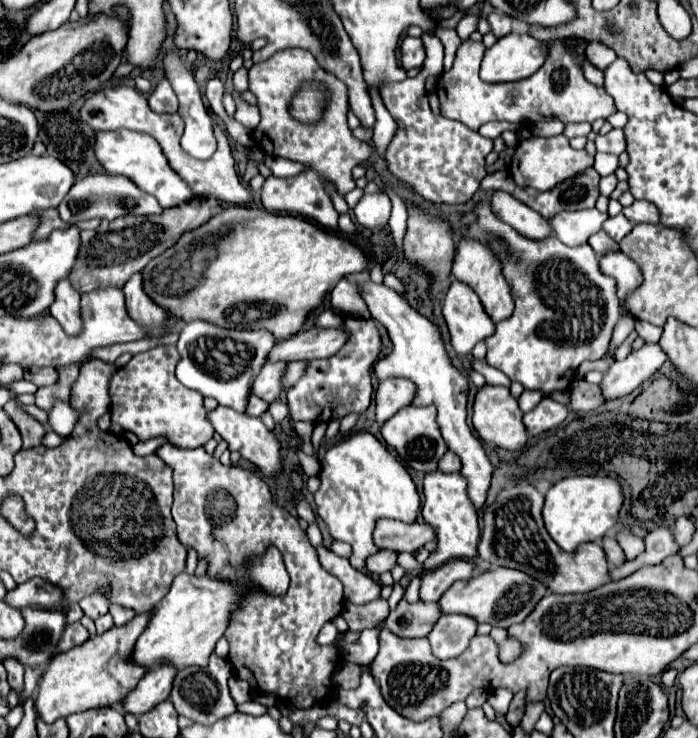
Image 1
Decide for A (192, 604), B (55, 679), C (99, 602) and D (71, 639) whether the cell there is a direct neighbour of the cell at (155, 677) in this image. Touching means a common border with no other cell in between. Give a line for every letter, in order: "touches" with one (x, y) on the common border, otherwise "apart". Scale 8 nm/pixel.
A: touches (165, 663)
B: touches (133, 688)
C: apart
D: apart

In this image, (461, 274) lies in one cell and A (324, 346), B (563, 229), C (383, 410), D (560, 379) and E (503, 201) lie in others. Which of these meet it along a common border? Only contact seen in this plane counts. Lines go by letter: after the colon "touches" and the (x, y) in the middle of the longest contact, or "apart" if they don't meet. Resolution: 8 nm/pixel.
A: apart
B: apart
C: apart
D: touches (502, 272)
E: apart

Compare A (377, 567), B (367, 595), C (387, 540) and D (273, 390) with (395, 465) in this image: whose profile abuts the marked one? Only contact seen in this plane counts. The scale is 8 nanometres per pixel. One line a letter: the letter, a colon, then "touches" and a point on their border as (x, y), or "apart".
A: touches (369, 556)
B: touches (354, 567)
C: touches (395, 519)
D: apart

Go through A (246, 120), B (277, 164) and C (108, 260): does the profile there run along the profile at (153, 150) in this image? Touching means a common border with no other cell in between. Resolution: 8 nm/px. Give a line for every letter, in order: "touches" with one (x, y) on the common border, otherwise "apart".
A: apart
B: apart
C: touches (179, 204)

